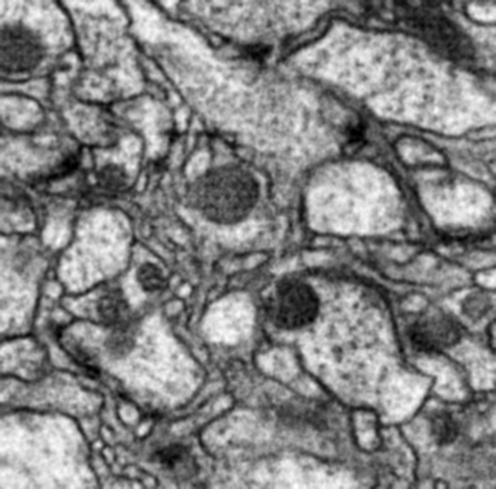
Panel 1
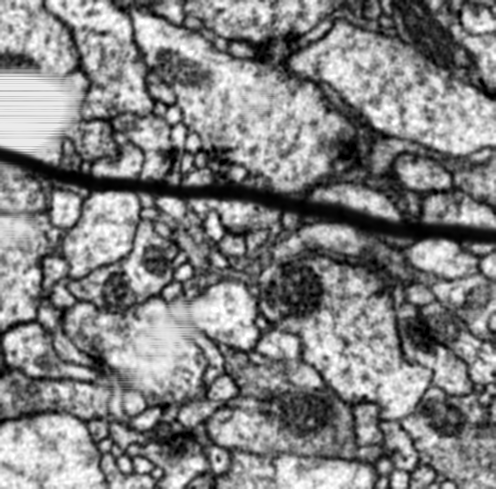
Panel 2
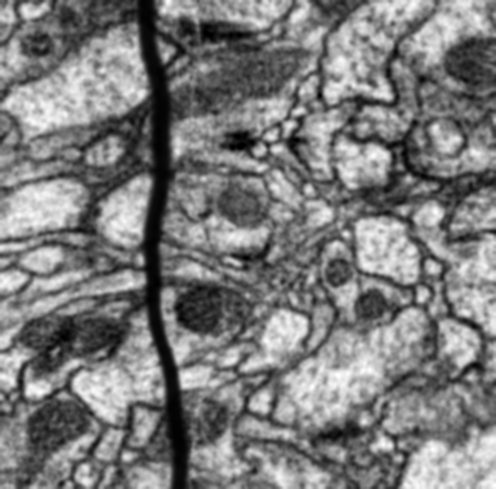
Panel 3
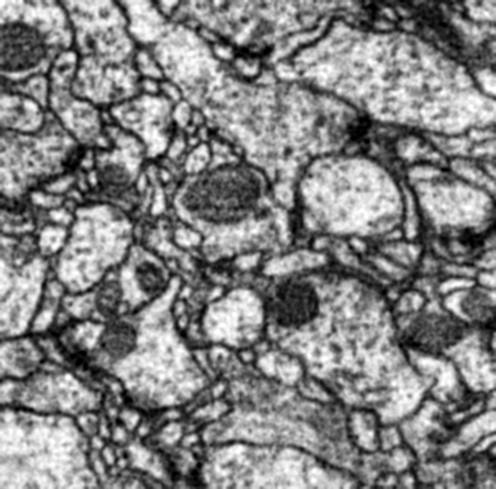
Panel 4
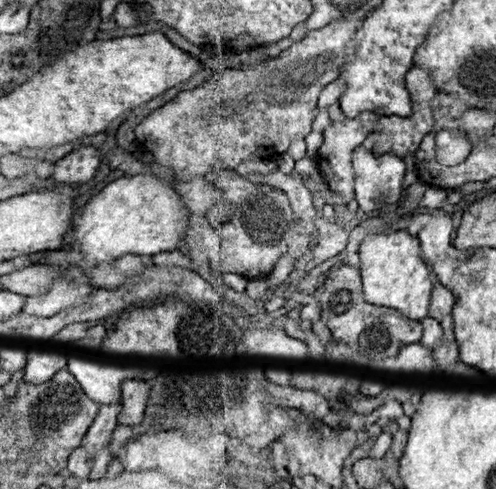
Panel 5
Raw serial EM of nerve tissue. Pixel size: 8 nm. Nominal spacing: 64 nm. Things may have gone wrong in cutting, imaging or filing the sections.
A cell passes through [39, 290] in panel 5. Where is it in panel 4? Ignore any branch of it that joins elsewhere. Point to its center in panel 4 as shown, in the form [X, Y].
[492, 259]

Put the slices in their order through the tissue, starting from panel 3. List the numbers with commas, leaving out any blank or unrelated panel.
3, 5, 2, 1, 4

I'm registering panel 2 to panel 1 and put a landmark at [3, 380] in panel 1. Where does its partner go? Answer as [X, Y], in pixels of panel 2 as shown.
[9, 376]

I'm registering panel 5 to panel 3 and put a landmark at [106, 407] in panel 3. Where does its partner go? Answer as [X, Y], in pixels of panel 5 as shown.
[99, 384]

